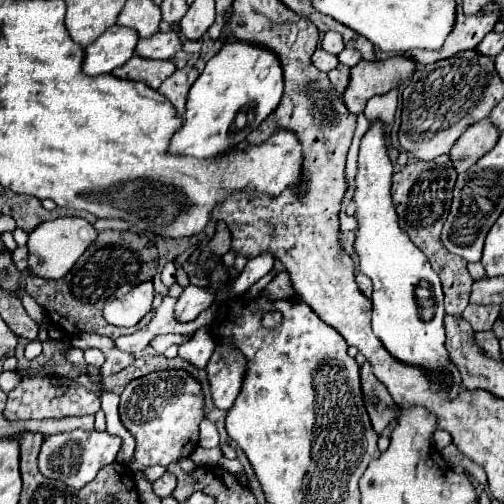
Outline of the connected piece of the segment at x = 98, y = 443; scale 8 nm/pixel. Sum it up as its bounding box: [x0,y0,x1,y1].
[39,430,121,490]

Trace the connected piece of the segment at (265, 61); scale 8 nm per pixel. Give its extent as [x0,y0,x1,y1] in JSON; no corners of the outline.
[169,42,283,158]

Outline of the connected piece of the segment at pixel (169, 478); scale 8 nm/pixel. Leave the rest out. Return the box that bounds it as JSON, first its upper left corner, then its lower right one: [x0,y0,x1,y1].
[151,472,175,498]

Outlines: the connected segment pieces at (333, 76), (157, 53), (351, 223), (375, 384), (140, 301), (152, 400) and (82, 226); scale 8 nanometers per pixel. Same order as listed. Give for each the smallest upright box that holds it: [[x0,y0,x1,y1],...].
[[329,64,351,94],[135,32,181,60],[339,199,357,234],[357,354,399,434],[103,282,153,328],[119,370,205,472],[27,218,97,280]]

